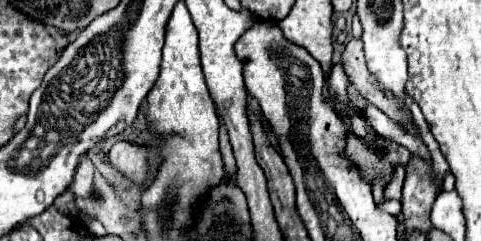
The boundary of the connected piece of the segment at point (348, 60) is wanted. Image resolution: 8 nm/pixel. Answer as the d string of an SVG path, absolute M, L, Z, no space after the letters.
M350 40L344 48L344 52L340 54L340 64L344 66L344 72L350 80L350 84L366 98L370 100L376 108L380 108L390 120L400 122L404 118L410 118L408 112L400 112L400 108L396 108L396 100L392 100L392 96L388 96L388 92L384 92L380 88L380 84L376 84L376 80L372 80L372 74L368 72L366 64L364 64L364 52L362 52L362 44L360 40Z

